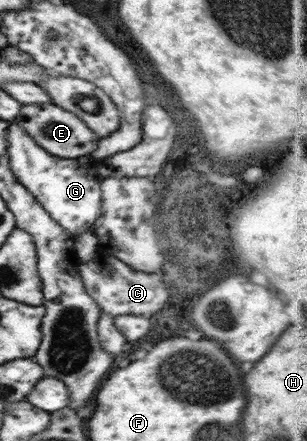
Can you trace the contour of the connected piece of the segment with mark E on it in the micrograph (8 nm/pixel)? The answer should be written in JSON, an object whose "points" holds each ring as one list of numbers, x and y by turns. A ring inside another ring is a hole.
{"points":[[51,103,24,105,20,108,16,120,19,120,24,132,36,141,42,150,62,159,74,159,94,153,94,149,98,147,98,139,101,139,98,135,94,135,71,111,66,111]]}

